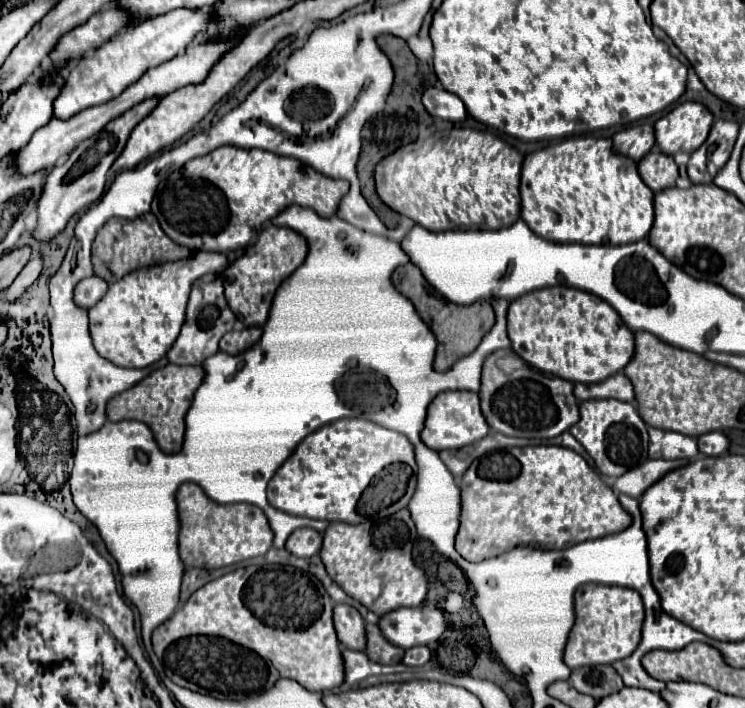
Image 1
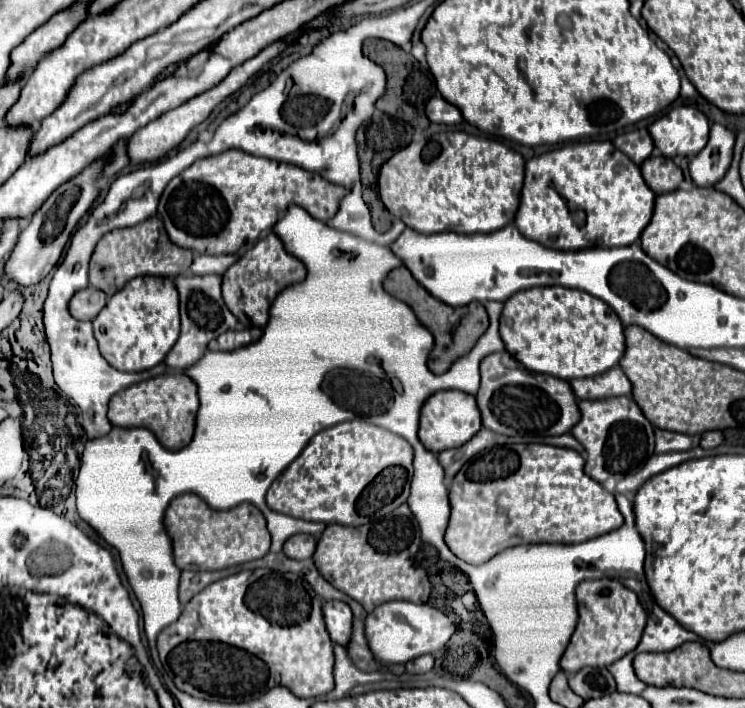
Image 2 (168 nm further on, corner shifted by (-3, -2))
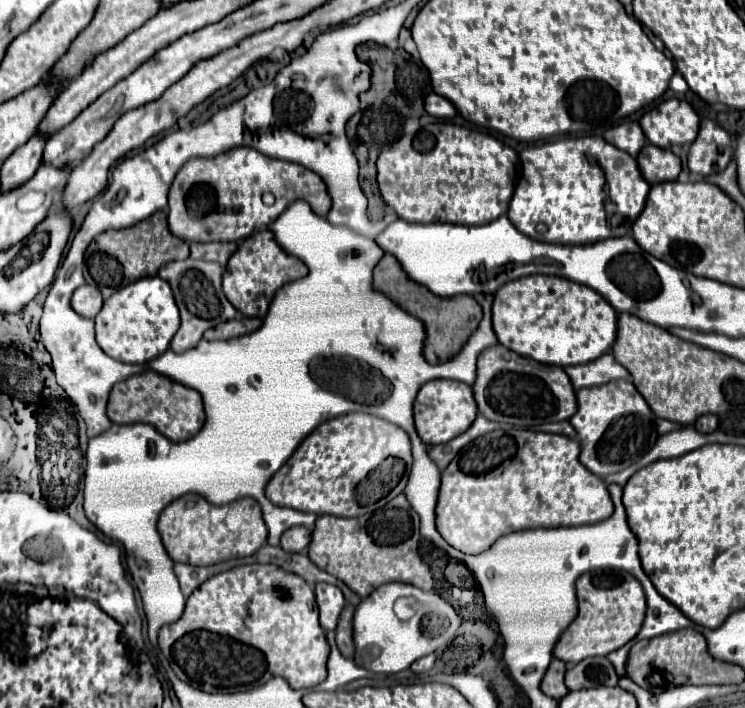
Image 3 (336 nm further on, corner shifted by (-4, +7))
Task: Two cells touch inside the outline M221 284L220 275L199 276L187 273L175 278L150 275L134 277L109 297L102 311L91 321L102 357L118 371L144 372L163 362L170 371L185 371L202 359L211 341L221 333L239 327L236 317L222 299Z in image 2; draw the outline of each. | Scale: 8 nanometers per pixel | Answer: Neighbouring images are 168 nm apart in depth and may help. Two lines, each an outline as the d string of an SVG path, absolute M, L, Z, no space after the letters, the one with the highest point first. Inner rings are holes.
M177 275L175 285L180 299L181 330L176 344L166 355L165 365L170 371L183 372L194 365L207 353L208 344L221 333L238 329L239 324L233 313L226 307L221 292L220 275Z
M143 275L111 295L94 317L93 332L99 351L118 371L144 372L165 362L181 330L180 299L175 278Z

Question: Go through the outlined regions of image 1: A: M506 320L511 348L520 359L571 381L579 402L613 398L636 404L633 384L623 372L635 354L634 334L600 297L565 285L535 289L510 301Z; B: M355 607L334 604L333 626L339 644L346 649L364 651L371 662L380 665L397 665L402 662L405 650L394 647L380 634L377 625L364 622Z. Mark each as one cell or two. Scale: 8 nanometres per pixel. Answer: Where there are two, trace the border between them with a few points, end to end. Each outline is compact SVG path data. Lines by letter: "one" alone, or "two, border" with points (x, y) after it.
A: two, border (622, 370), (618, 370), (609, 377), (597, 382), (577, 381), (574, 384)
B: two, border (364, 622), (365, 636), (364, 650)

